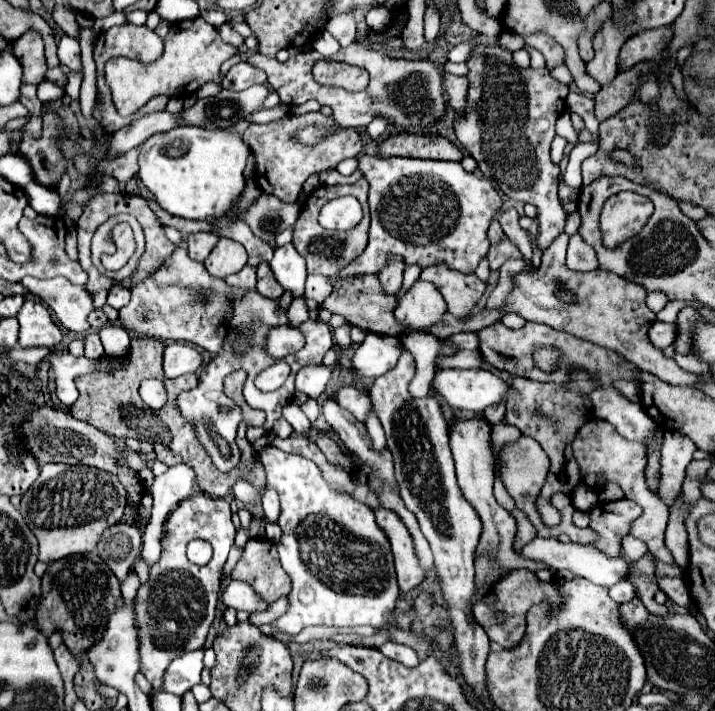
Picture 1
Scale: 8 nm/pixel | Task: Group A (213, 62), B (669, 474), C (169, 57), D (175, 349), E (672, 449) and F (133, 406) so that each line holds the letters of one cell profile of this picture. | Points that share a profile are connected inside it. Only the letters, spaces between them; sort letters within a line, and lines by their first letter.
A C
B E
D
F

